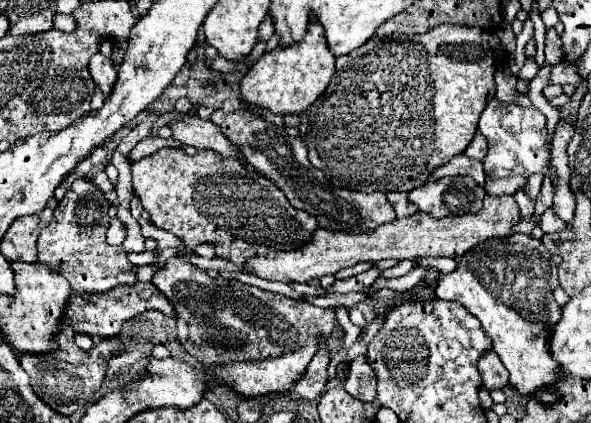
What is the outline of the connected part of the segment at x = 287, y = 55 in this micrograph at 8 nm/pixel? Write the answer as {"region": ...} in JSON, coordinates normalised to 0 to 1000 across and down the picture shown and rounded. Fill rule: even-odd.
{"region":[[[525,50],[514,92],[487,116],[464,116],[447,125],[413,177],[406,196],[406,239],[433,248],[467,272],[514,267],[548,215],[565,177],[565,130],[555,121],[548,69],[538,50]]]}

